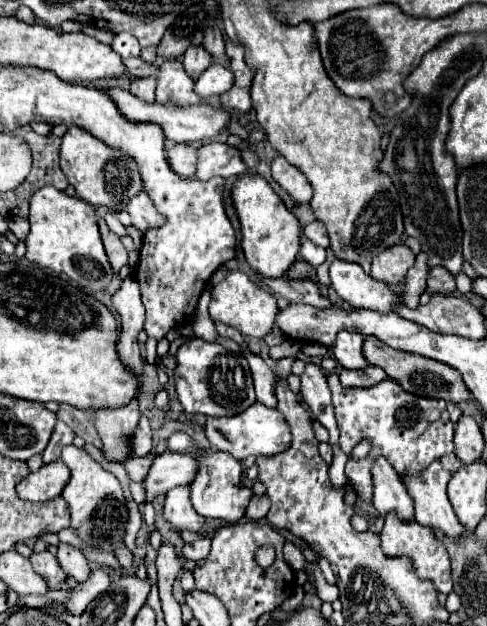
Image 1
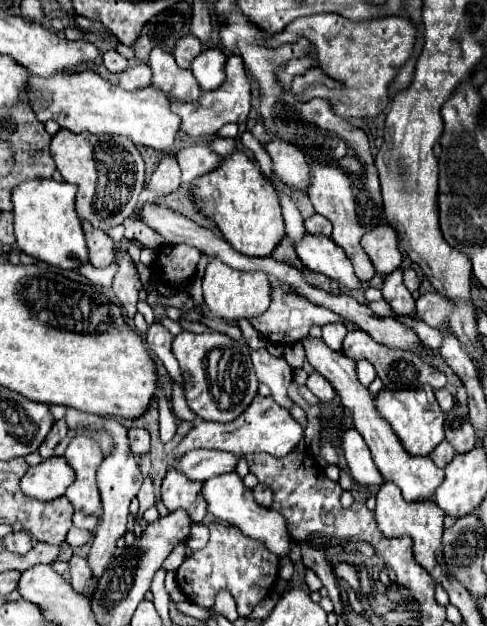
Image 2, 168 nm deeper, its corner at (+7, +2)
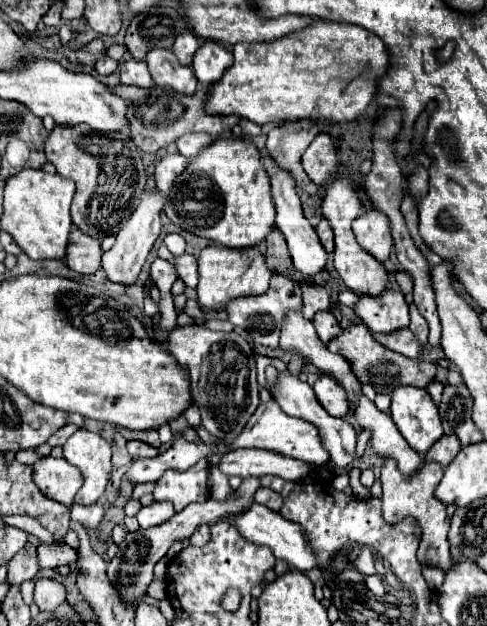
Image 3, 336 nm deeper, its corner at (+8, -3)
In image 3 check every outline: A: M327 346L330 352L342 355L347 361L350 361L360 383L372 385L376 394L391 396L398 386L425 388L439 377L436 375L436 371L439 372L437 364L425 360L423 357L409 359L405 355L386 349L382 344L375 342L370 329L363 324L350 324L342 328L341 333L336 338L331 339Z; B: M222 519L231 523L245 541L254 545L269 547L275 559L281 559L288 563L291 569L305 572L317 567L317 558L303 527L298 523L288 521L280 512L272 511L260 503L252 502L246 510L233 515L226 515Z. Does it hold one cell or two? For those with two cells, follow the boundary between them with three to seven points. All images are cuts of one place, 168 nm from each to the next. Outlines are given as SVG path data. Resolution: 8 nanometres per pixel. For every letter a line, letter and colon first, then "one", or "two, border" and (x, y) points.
A: one
B: one

